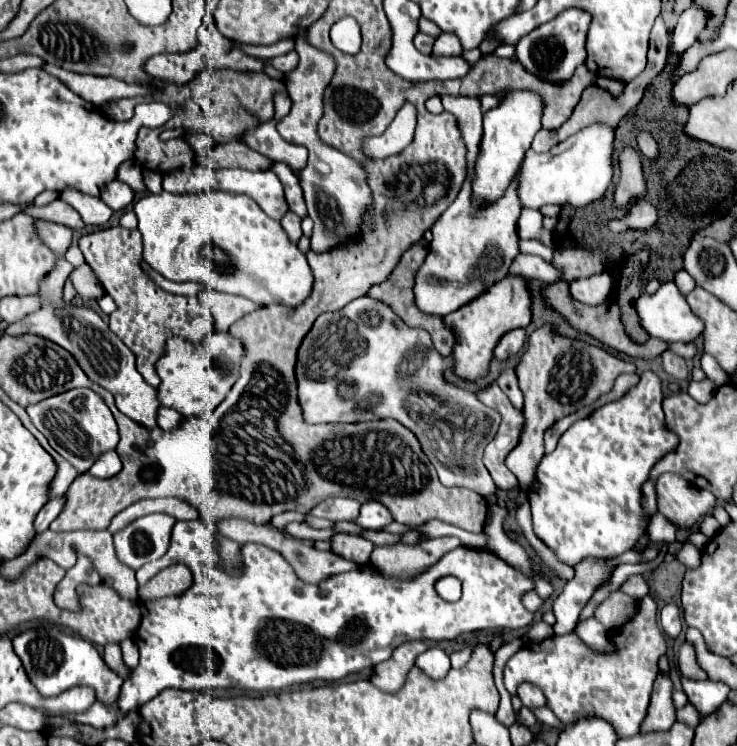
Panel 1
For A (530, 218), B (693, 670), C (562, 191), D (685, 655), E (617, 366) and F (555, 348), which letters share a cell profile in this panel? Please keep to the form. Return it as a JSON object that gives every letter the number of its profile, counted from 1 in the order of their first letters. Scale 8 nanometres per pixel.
{"A":1,"B":2,"C":3,"D":2,"E":4,"F":4}

